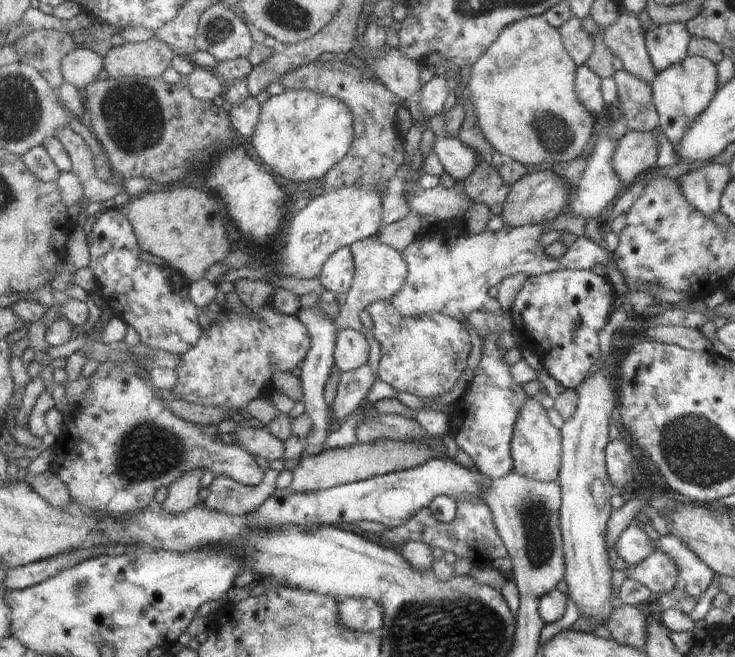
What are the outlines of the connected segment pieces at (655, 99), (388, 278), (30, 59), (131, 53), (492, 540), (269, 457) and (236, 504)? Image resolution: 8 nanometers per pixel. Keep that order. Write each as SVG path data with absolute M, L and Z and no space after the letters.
M685 56L683 60L667 66L657 73L650 84L653 106L658 114L658 128L672 146L677 146L687 126L707 108L718 89L717 71L711 60L701 56Z
M378 236L369 237L364 240L354 242L351 246L356 264L356 275L353 288L345 294L345 303L341 307L341 314L337 316L337 330L351 328L361 332L369 340L371 344L371 352L369 352L369 366L373 368L375 376L378 376L378 366L381 358L380 344L374 338L374 335L362 326L359 321L359 314L366 309L369 304L379 300L391 300L395 294L401 292L407 276L409 276L409 266L403 258L403 253L391 248L391 245L385 244Z
M33 29L13 43L20 62L38 69L54 89L63 86L66 81L62 73L63 59L77 49L72 34Z
M157 38L111 47L104 57L104 68L113 78L161 78L172 66L177 53Z
M481 498L459 500L456 504L457 513L450 523L436 520L427 507L417 512L411 520L408 520L407 524L385 531L382 534L383 538L395 543L398 548L411 541L423 542L432 549L441 548L445 552L453 552L458 558L469 560L475 567L494 568L502 572L503 576L512 577L513 561L511 554L507 550L497 526L495 526L490 506Z
M239 428L237 432L231 434L237 442L247 449L247 452L255 456L263 456L269 462L273 460L283 459L283 452L285 452L284 441L279 440L273 436L269 430L256 428Z
M266 469L261 484L247 486L233 480L231 476L217 476L209 486L210 494L204 500L205 508L227 512L229 516L248 516L263 506L278 489L281 472Z

